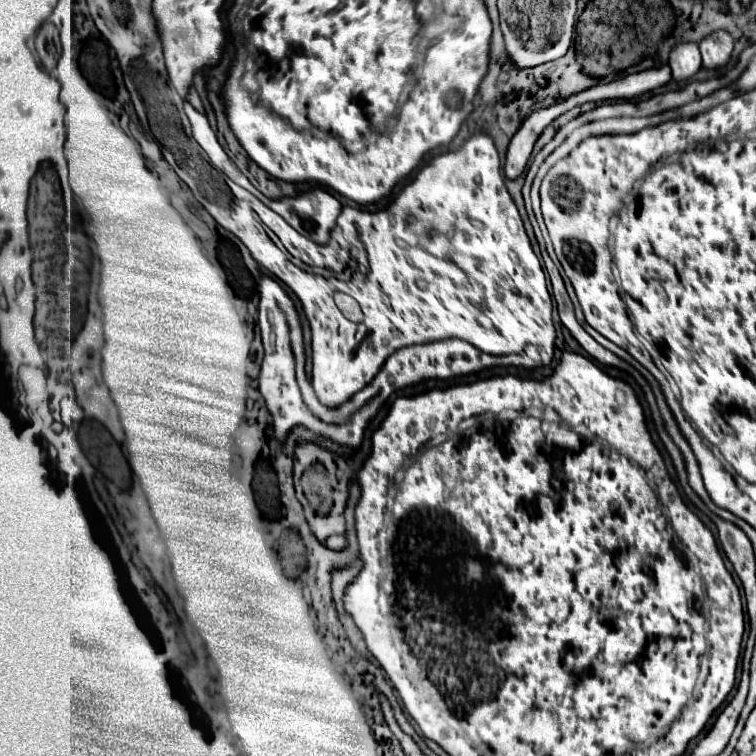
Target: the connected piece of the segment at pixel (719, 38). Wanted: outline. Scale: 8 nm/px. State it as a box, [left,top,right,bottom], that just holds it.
[699,31,733,69]

